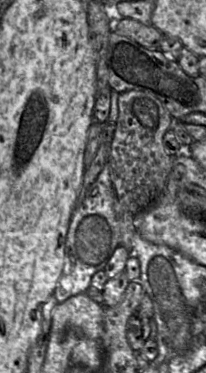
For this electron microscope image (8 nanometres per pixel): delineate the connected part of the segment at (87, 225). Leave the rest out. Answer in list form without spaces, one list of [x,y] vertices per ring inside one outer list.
[[[107,162],[89,186],[81,204],[73,211],[66,236],[63,268],[54,291],[58,304],[72,296],[85,293],[91,286],[92,276],[104,270],[115,249],[120,245],[120,229],[114,211],[115,199],[110,166]]]

